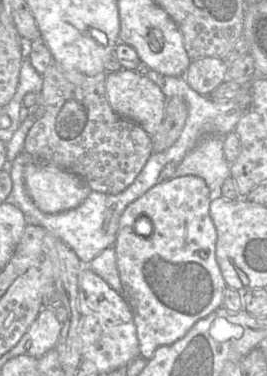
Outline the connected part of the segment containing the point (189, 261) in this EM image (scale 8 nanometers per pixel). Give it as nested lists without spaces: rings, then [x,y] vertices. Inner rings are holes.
[[[187,175],[158,182],[122,213],[114,243],[121,294],[131,308],[140,355],[146,360],[158,347],[181,339],[198,320],[223,305],[227,285],[216,260],[216,242],[217,232],[210,216],[210,191],[198,176]],[[140,216],[148,217],[153,224],[153,232],[148,237],[134,232],[134,223]]]

